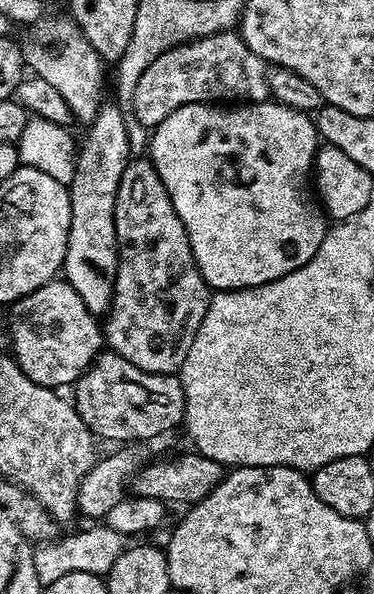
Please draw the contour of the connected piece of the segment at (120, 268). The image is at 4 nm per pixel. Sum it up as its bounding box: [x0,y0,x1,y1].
[103,156,211,374]

